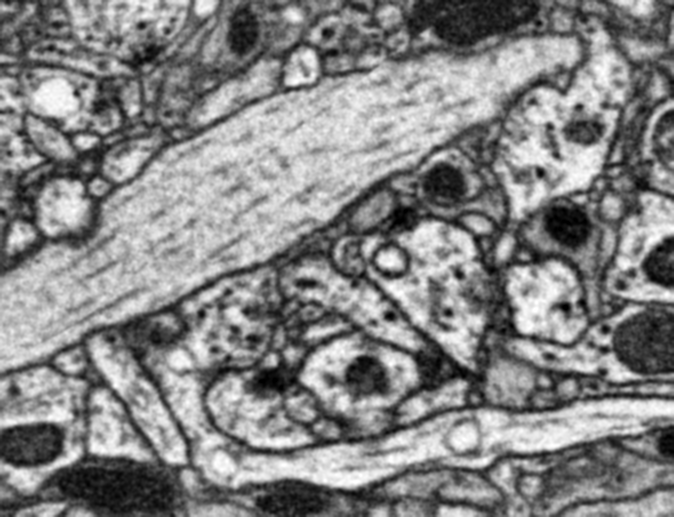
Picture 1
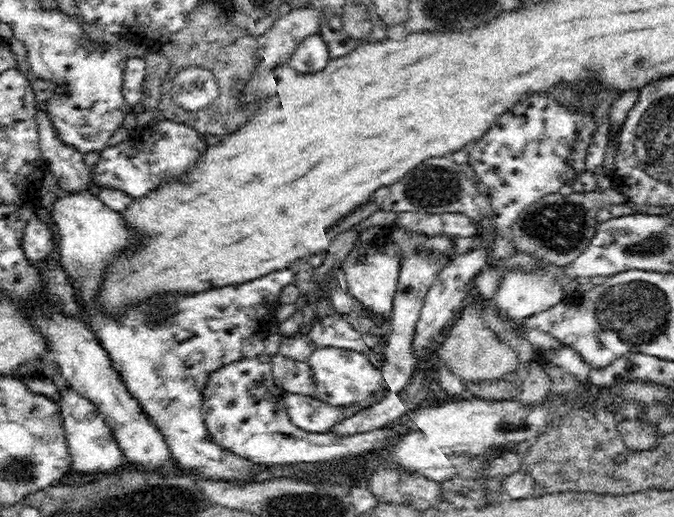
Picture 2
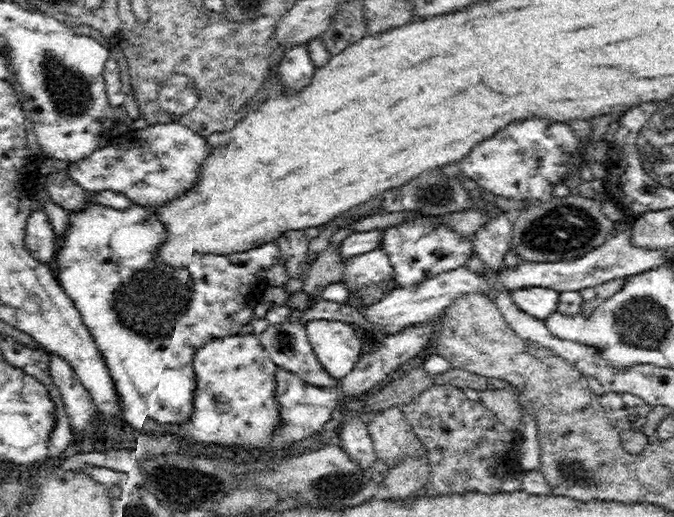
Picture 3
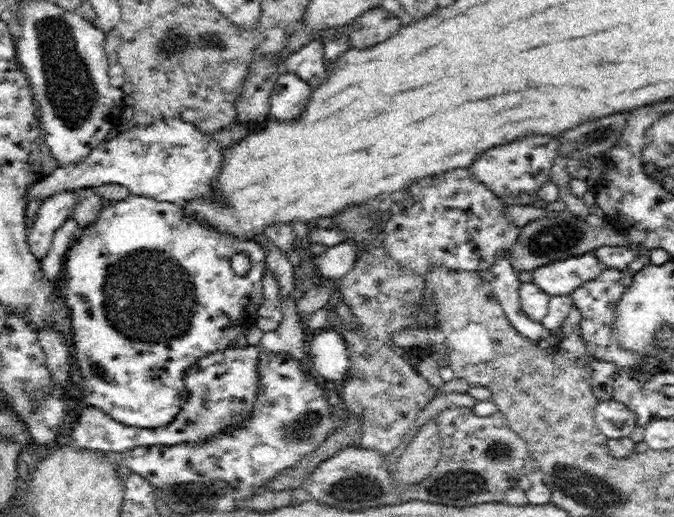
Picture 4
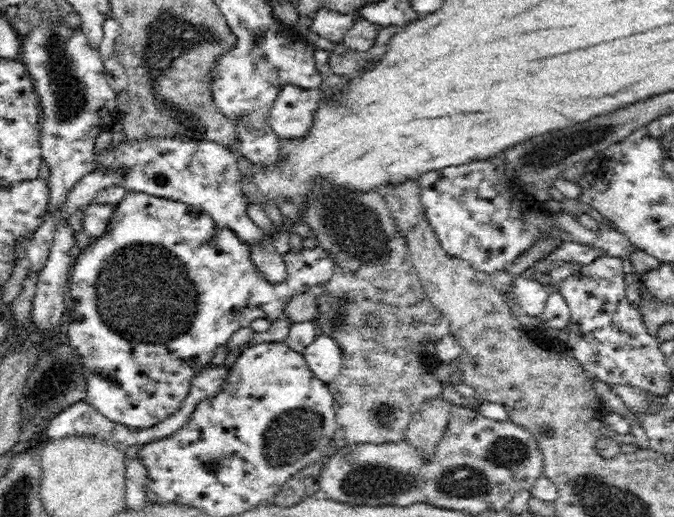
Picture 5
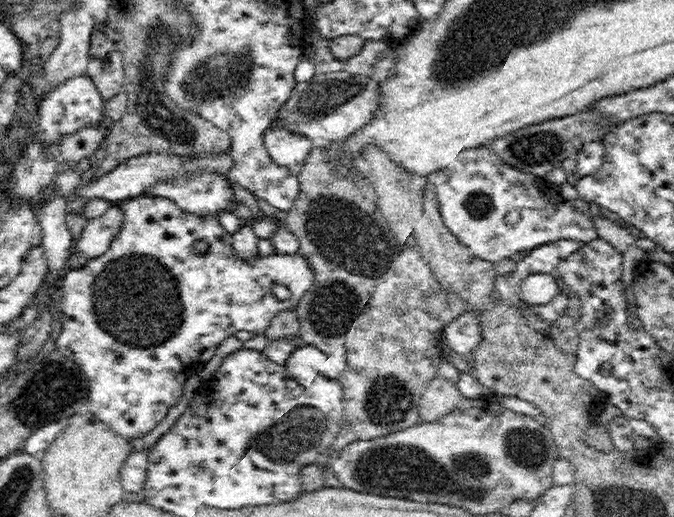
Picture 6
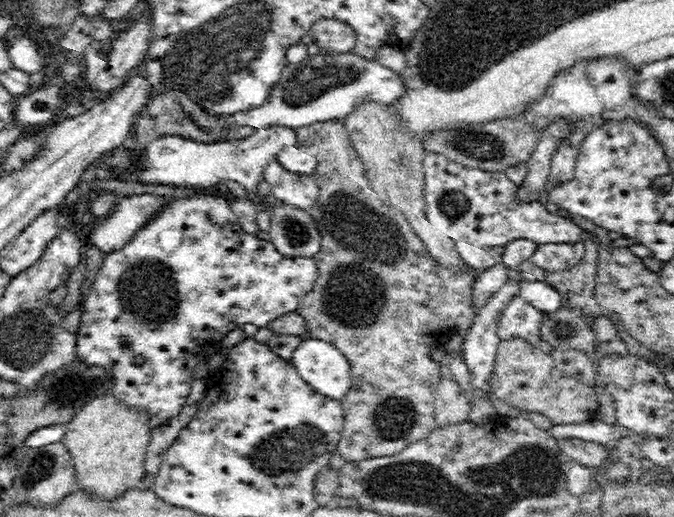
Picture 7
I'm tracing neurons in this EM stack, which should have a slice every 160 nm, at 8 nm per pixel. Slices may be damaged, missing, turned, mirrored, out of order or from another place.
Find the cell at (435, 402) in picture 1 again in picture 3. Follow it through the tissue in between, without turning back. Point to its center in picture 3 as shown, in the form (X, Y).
(236, 403)

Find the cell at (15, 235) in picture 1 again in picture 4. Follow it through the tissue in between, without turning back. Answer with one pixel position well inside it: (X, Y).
(53, 212)

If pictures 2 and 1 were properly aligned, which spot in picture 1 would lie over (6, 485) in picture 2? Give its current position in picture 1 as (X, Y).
(20, 458)

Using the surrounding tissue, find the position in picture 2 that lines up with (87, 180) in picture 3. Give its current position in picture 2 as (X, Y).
(94, 181)

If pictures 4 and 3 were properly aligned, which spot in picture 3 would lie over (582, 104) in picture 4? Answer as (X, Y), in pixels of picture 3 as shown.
(585, 105)

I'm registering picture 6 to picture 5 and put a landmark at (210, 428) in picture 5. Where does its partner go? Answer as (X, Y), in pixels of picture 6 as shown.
(204, 437)

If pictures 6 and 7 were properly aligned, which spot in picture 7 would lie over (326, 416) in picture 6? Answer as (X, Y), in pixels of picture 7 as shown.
(330, 432)

